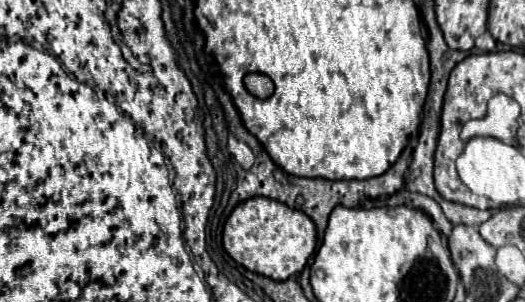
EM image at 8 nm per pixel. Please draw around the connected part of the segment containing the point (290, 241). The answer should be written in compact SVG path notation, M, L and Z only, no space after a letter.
M255 197L239 203L229 215L223 229L223 247L249 271L265 275L273 281L285 281L291 275L301 273L307 265L317 247L317 229L303 211L291 209L273 199Z

